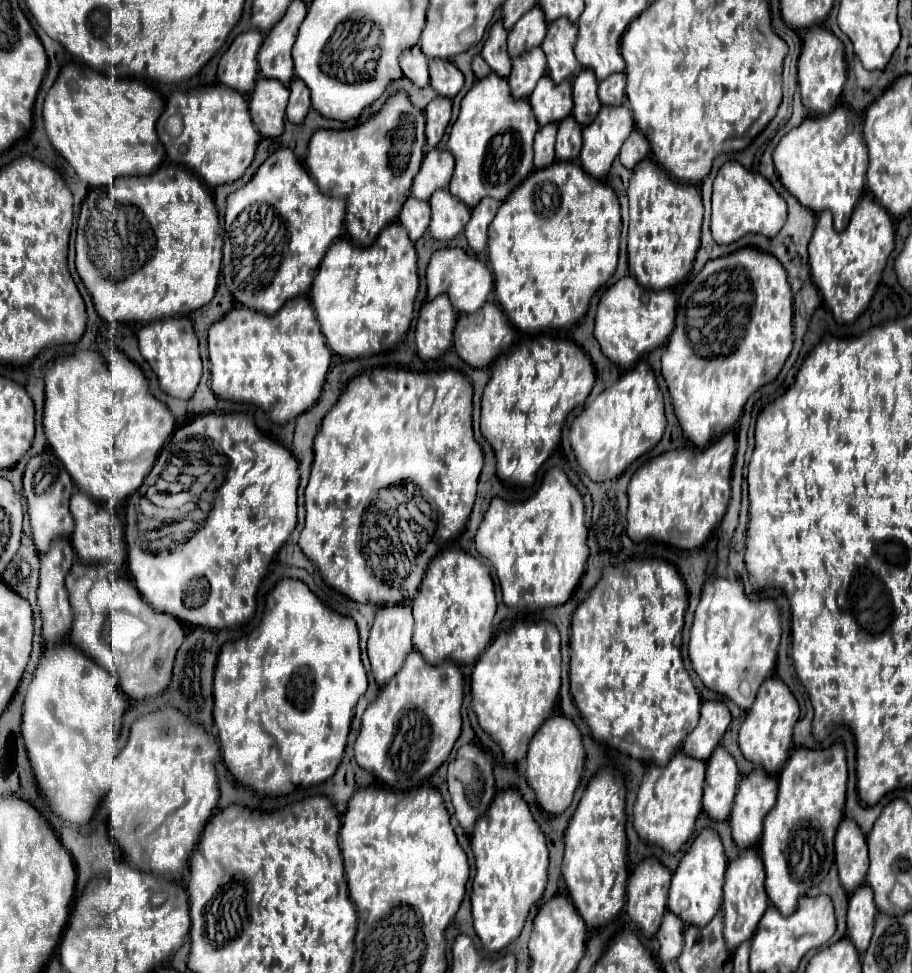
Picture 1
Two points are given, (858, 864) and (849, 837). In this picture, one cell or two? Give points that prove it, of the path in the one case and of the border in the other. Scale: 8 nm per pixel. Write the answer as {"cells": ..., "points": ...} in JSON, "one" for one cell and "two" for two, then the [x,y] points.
{"cells":"one","points":[[858,857],[853,847]]}

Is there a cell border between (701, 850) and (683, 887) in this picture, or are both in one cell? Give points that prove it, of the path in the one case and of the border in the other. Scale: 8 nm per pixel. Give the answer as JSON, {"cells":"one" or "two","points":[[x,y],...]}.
{"cells":"one","points":[[691,881]]}

